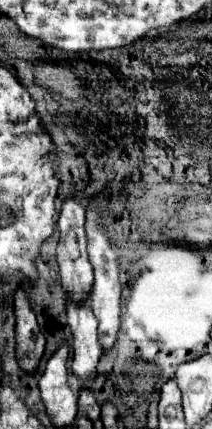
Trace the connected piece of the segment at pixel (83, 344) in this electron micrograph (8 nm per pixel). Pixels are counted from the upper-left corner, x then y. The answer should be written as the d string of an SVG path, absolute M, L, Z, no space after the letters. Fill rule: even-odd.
M88 302L82 306L68 304L68 326L72 332L72 372L80 380L94 380L98 376L96 366L102 356L98 348L98 320L94 318Z

